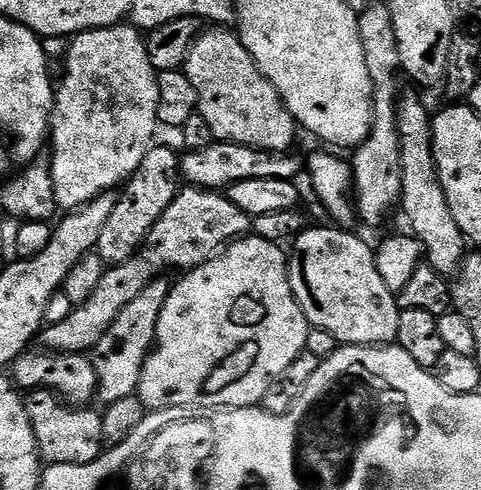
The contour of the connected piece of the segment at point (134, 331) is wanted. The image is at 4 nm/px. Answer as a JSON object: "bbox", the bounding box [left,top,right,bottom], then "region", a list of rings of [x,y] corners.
{"bbox":[91,280,171,406],"region":[[[168,280],[152,281],[132,303],[127,303],[123,311],[119,311],[119,319],[107,327],[107,335],[99,339],[97,348],[92,350],[91,360],[97,376],[96,400],[102,406],[111,405],[119,399],[134,396],[141,388],[141,376],[145,361],[153,352],[159,327],[159,315],[163,315],[163,307],[169,298],[171,288]]]}

